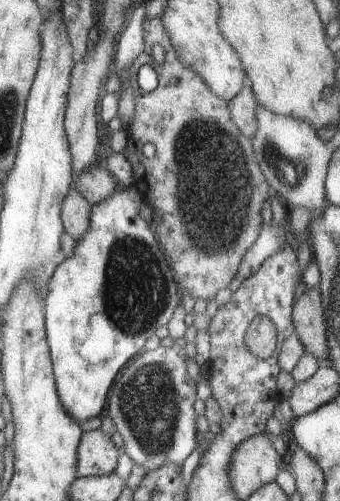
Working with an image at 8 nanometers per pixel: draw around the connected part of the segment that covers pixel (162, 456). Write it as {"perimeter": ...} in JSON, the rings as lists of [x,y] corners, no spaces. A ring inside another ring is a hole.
{"perimeter":[[[163,343],[153,350],[144,350],[136,359],[116,374],[114,383],[110,386],[108,399],[108,416],[116,424],[117,431],[123,437],[124,451],[136,465],[144,466],[146,471],[152,471],[168,462],[183,465],[184,460],[196,447],[196,411],[194,401],[196,385],[186,370],[184,359],[178,354],[178,348]]]}

